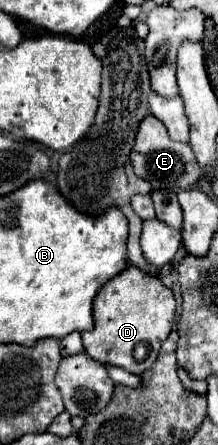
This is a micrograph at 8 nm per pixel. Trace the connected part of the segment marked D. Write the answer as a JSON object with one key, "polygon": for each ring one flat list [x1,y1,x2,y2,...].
{"polygon":[[128,267,98,291,94,299,94,329,80,333,84,349,100,363,110,363,140,375,150,369,162,341,172,331,176,315,174,307,174,293,156,275]]}

